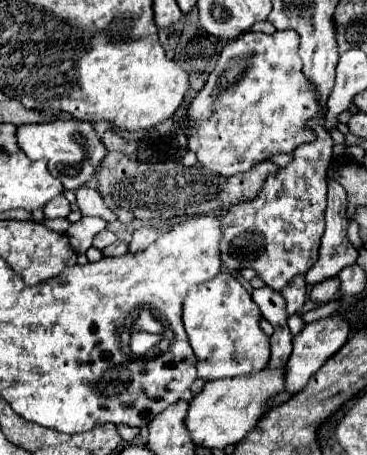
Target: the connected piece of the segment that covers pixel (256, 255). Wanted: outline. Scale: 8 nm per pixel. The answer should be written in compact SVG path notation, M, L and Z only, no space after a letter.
M325 113L321 117L313 117L307 121L307 127L315 131L317 139L313 143L299 145L293 151L293 161L287 167L277 169L277 173L269 175L263 189L257 193L253 201L247 203L235 203L229 207L229 211L221 217L221 229L223 237L219 243L221 249L221 261L223 267L229 271L239 269L255 269L257 277L263 279L263 283L275 291L281 291L293 275L307 273L319 255L319 243L325 229L325 205L327 205L327 169L333 159L333 139L329 131L325 129Z

